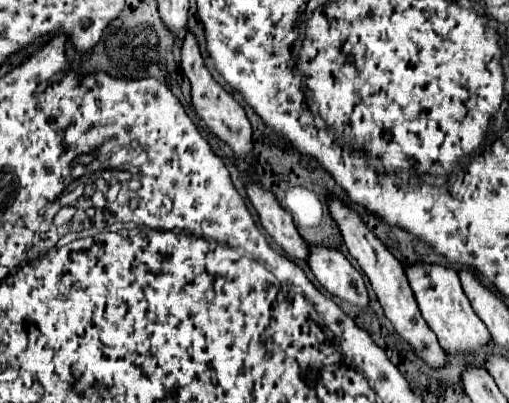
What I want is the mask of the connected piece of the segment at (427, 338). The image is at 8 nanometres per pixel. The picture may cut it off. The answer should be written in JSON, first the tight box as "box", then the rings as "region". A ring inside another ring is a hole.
{"box":[330,201,446,369],"region":[[[330,201],[330,213],[342,231],[342,237],[344,237],[344,243],[346,243],[350,255],[358,261],[360,269],[370,279],[370,285],[372,285],[372,289],[374,289],[374,293],[376,293],[376,297],[384,309],[384,315],[390,319],[390,323],[398,331],[398,335],[402,335],[402,339],[406,339],[410,343],[414,353],[430,369],[444,369],[446,367],[446,351],[440,347],[434,331],[424,321],[420,307],[416,303],[416,297],[414,297],[410,283],[406,279],[402,263],[384,247],[384,243],[378,237],[374,237],[374,233],[358,219],[358,215],[352,213],[348,207],[344,207],[340,201]]]}

